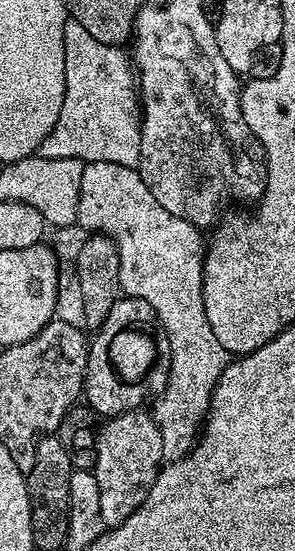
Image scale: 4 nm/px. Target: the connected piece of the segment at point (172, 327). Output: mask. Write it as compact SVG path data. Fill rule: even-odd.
M90 161L85 164L82 171L82 191L78 191L78 215L76 216L76 225L79 228L88 230L92 235L103 235L112 238L118 247L118 279L120 280L120 292L126 297L137 297L146 303L150 303L150 307L154 307L154 311L160 320L160 326L164 328L164 334L168 340L168 358L170 359L170 371L168 372L168 382L166 387L155 398L154 404L151 406L150 412L152 417L158 423L158 431L162 431L162 451L164 452L164 461L177 461L179 457L192 449L196 439L193 436L193 425L196 422L204 424L208 405L212 402L212 388L218 383L218 379L222 375L222 371L227 367L230 355L222 347L222 343L218 343L218 339L214 339L214 331L210 331L210 323L206 319L206 307L204 306L204 258L206 256L206 241L201 230L195 225L186 223L186 219L178 219L178 215L170 215L170 211L166 211L166 207L162 207L162 203L158 203L158 199L154 199L154 195L150 195L150 187L146 187L146 183L141 179L139 172L130 167L122 167L118 163L106 163L105 161Z

